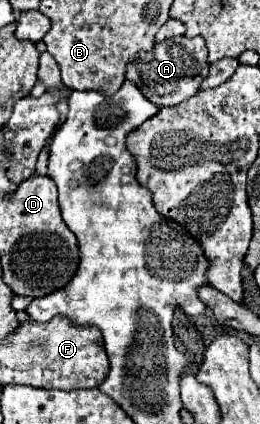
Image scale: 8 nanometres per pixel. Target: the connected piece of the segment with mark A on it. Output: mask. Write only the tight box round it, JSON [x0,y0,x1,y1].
[126,36,208,106]

